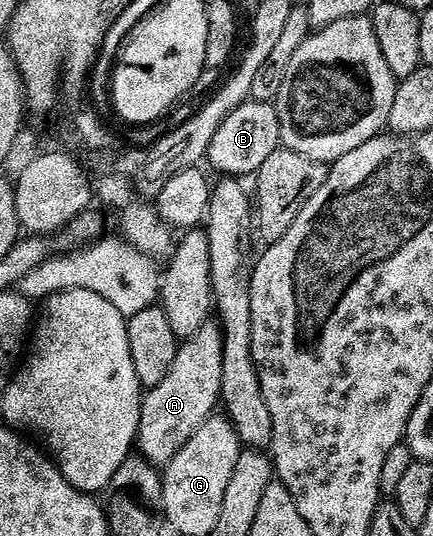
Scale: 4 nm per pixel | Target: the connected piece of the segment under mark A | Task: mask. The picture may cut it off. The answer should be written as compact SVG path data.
M207 321L178 345L178 352L168 365L160 385L149 388L142 396L138 418L137 442L149 463L164 465L181 443L215 410L222 390L222 329L217 322Z

